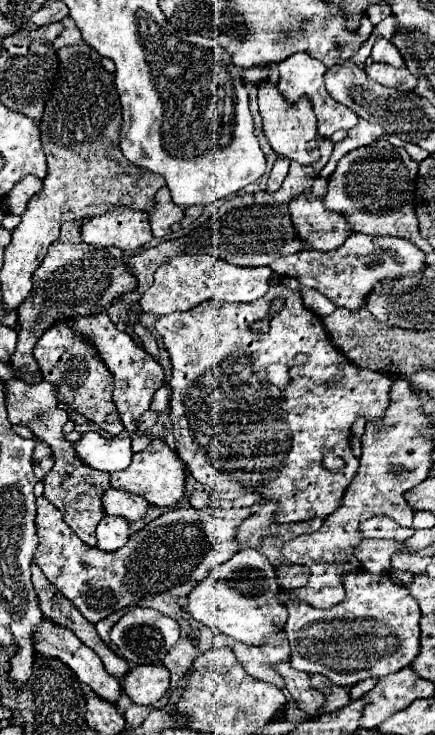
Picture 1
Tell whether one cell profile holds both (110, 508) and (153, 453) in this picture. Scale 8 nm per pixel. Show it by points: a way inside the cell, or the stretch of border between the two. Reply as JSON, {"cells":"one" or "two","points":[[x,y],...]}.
{"cells":"two","points":[[111,487],[116,488],[116,490],[124,490],[124,492],[131,492],[132,494],[137,494],[138,496],[145,498],[148,501],[149,505]]}

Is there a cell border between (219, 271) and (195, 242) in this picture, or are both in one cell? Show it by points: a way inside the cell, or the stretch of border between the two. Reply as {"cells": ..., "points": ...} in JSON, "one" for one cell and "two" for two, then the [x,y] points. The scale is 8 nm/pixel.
{"cells":"two","points":[[154,278],[156,270],[162,264],[166,264],[166,262],[178,256],[193,253],[210,254],[210,256],[241,267],[269,267]]}

